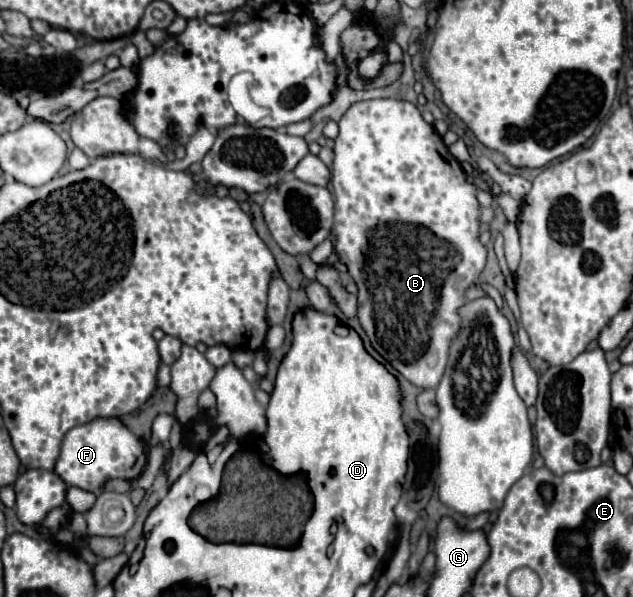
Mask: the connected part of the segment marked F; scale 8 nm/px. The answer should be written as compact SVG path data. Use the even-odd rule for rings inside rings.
M96 419L66 433L56 463L56 473L66 479L68 485L96 493L108 479L136 479L140 473L140 459L144 461L144 449L140 449L140 441L120 419Z

